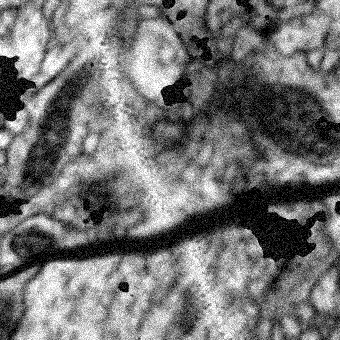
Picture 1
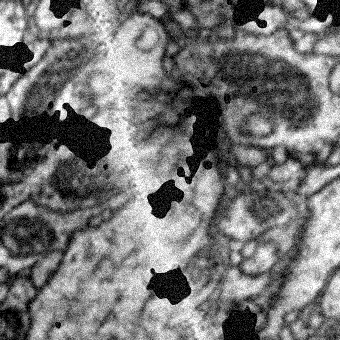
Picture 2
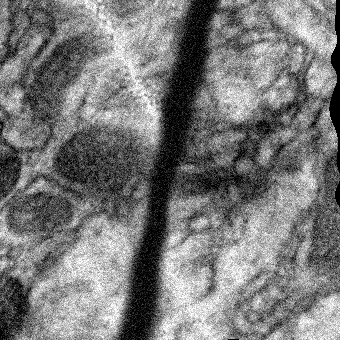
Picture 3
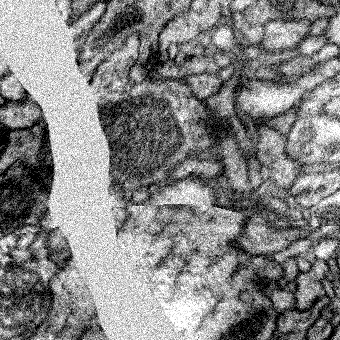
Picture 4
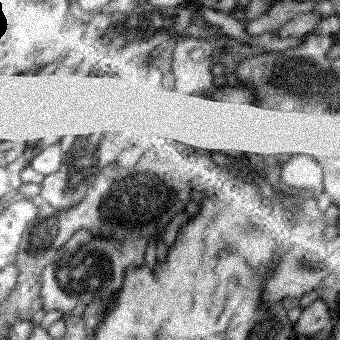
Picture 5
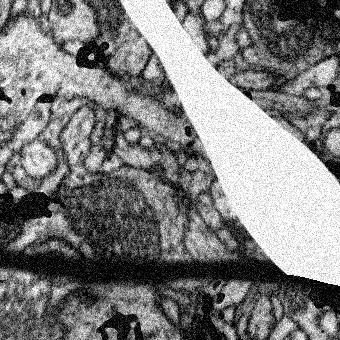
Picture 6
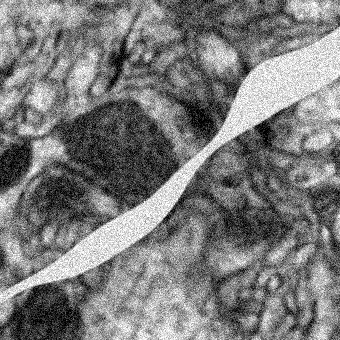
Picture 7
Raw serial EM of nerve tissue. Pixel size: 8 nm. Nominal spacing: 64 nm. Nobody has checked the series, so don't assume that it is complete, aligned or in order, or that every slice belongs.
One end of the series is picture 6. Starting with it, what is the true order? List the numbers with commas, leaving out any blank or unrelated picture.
6, 7, 4, 3, 5, 2, 1

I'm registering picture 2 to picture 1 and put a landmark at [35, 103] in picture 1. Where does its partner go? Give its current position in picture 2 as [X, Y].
[14, 93]

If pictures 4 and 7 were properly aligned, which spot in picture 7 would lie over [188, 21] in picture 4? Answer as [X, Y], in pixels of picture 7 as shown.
[152, 14]

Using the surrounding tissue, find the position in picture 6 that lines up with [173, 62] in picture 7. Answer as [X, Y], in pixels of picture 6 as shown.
[168, 156]

